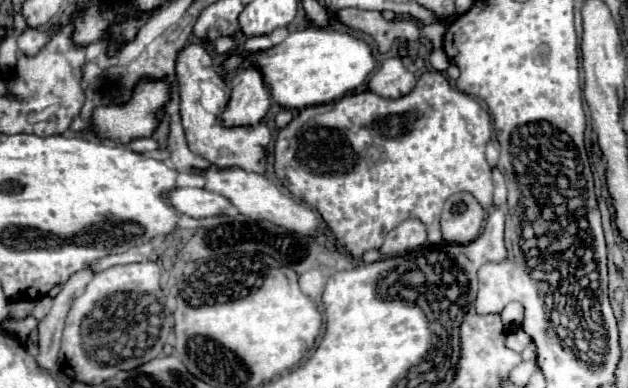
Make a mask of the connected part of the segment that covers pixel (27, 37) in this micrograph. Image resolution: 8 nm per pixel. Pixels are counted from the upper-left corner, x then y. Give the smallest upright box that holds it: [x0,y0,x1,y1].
[18,28,52,56]

